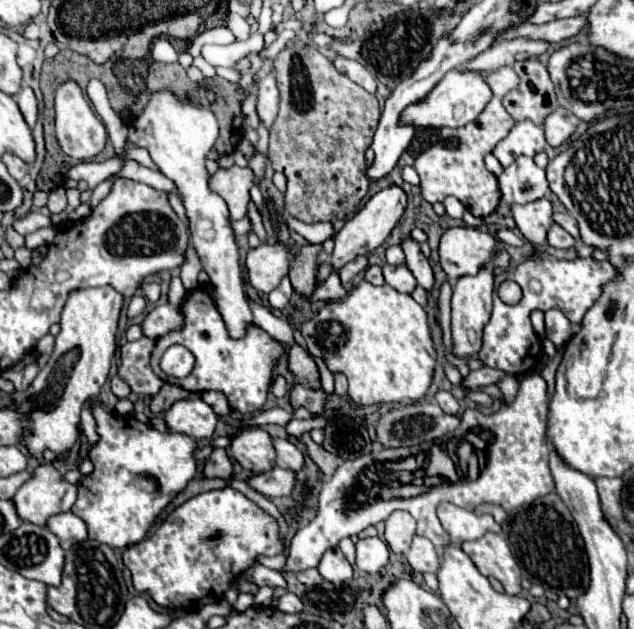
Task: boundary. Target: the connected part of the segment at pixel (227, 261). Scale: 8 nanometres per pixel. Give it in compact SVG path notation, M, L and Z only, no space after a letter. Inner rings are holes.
M159 90L151 94L139 118L129 124L127 144L135 148L145 148L157 168L175 182L177 192L187 208L193 246L201 258L203 270L209 274L209 286L213 290L211 294L215 294L215 306L223 316L231 338L243 338L243 334L247 334L247 326L253 326L253 314L249 308L249 300L245 298L247 294L243 290L239 250L233 230L229 226L227 204L207 186L209 174L205 170L205 160L217 136L219 122L209 108L181 100L171 90Z

